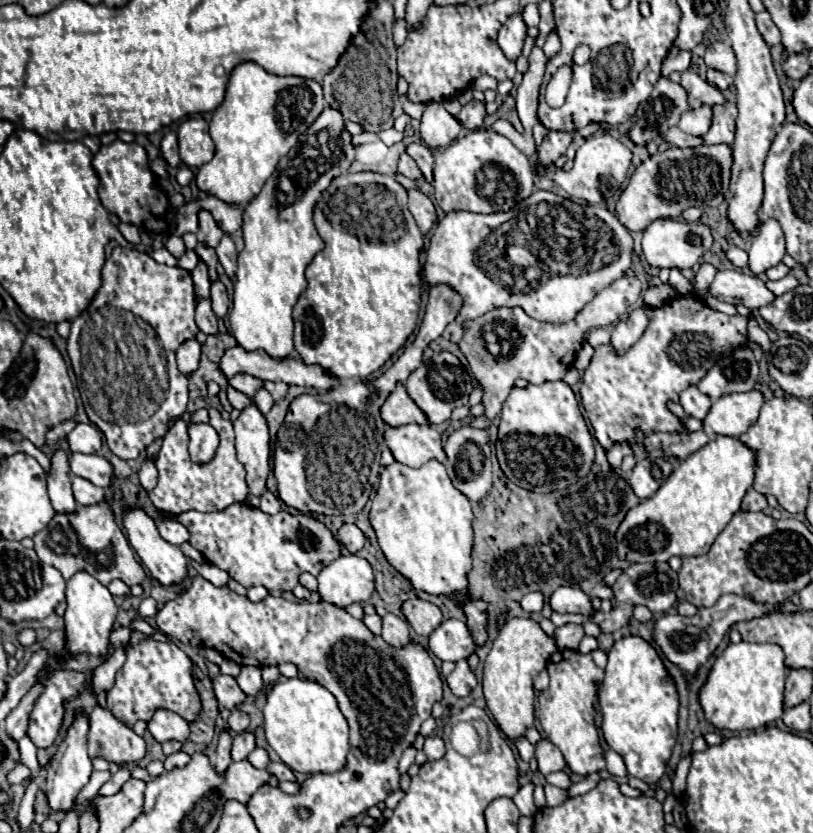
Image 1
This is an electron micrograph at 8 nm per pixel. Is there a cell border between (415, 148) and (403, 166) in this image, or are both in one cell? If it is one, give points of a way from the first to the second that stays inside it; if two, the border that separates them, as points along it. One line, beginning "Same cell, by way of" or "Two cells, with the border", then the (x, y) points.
Two cells, with the border (406, 150), (406, 153), (408, 153), (408, 155), (410, 155), (410, 157), (414, 159), (416, 165), (420, 168), (421, 174), (423, 175), (423, 180)

